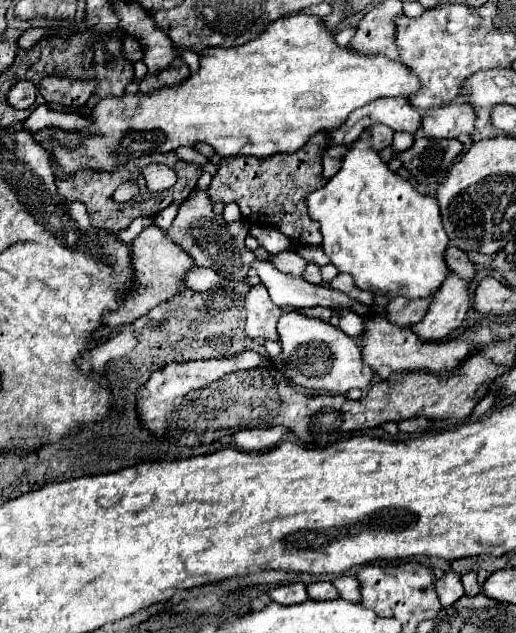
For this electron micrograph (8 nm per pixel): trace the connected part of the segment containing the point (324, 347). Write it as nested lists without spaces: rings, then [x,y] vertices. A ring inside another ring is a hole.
[[[299,312],[283,314],[283,318],[277,324],[279,336],[281,336],[281,358],[287,366],[287,376],[291,382],[313,388],[313,390],[325,390],[329,394],[345,394],[351,388],[367,388],[373,370],[363,362],[361,356],[361,342],[355,338],[349,338],[339,328],[321,322],[317,318],[309,318]]]

